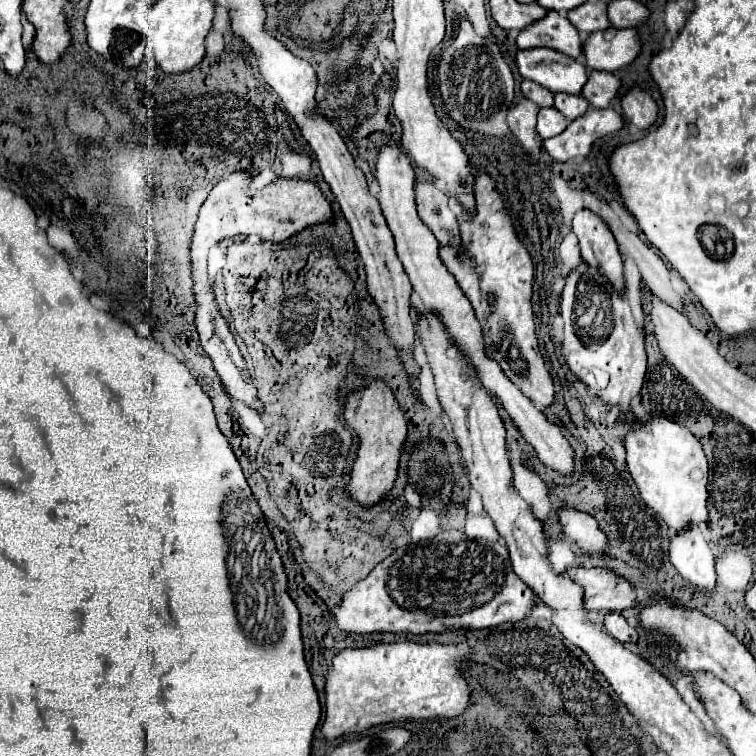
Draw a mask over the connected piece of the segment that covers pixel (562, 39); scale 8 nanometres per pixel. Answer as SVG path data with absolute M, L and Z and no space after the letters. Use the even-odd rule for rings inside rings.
M550 10L546 18L540 22L528 26L518 36L518 48L530 48L530 46L550 46L552 50L558 50L566 56L580 58L582 56L582 40L578 30L570 24L566 16L560 16L558 12ZM546 34L548 38L542 40L540 36ZM524 42L550 42L550 44L524 44Z

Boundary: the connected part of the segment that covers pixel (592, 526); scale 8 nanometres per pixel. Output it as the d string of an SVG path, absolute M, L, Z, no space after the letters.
M572 508L560 510L560 524L564 526L564 534L588 554L588 556L606 556L608 540L606 534L598 528L598 522L586 514Z

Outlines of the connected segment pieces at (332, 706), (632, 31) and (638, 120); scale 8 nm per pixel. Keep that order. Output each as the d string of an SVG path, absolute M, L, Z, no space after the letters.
M410 640L390 642L390 644L378 642L374 646L366 646L366 648L358 648L358 650L352 650L352 648L342 650L334 656L332 672L326 676L326 720L320 728L320 732L324 734L326 742L334 742L336 738L342 738L342 736L360 736L364 730L378 726L378 724L390 724L390 722L402 722L402 720L420 720L420 718L434 718L434 716L438 716L438 718L460 716L470 706L470 696L472 696L470 684L462 676L462 670L466 668L468 658L470 658L470 648L466 644L448 644L448 646L444 646L444 644L416 644Z
M610 28L588 36L584 42L586 66L614 72L632 64L642 50L636 28Z
M632 88L622 98L622 110L624 110L624 116L640 130L648 130L658 120L658 104L648 92L640 88Z

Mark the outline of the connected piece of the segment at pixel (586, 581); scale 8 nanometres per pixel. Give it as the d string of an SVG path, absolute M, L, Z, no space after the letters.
M578 566L566 570L564 574L584 588L584 606L590 612L622 612L638 604L636 588L630 584L630 580L614 574L612 570Z

